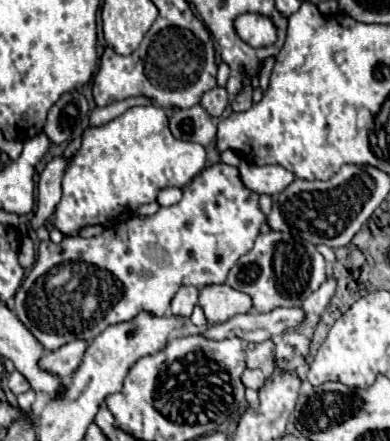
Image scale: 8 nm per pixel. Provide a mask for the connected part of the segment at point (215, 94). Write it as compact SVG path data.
M212 88L212 90L208 90L202 96L200 104L206 108L206 112L212 118L220 118L222 112L224 112L224 108L228 106L228 92L226 92L226 88Z

